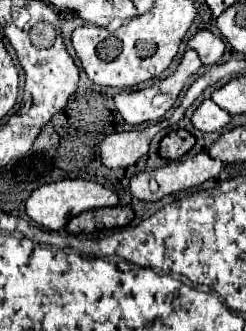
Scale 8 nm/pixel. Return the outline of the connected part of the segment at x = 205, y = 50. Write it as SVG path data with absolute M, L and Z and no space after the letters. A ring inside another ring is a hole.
M200 31L200 33L196 33L196 35L188 41L188 47L198 53L198 57L200 57L200 61L202 61L204 65L214 65L214 63L218 63L218 61L222 59L222 55L224 55L224 49L226 49L226 47L224 47L224 41L222 41L218 35L210 33L210 31Z

